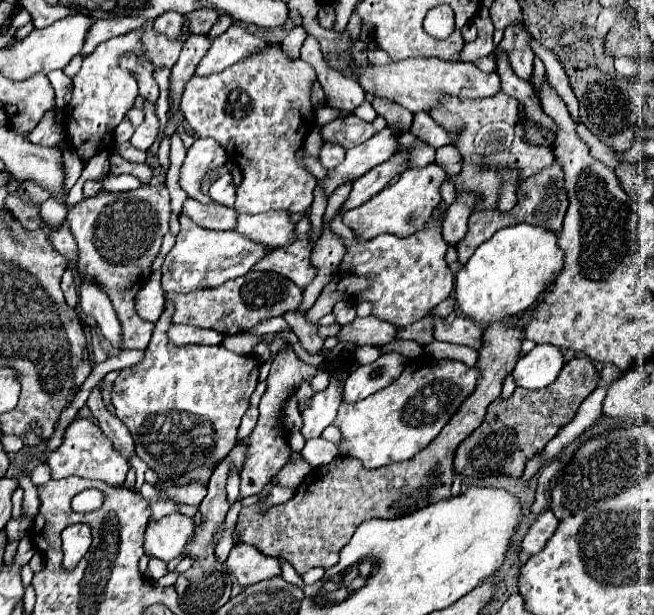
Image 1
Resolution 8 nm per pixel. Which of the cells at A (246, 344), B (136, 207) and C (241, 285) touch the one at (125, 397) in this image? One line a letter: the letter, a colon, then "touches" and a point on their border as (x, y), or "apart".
A: touches (233, 351)
B: touches (150, 336)
C: touches (174, 308)

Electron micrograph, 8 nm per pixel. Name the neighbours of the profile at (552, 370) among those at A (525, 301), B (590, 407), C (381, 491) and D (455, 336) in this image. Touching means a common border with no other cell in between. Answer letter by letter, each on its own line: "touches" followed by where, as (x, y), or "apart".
A: apart
B: apart
C: touches (515, 363)
D: apart

